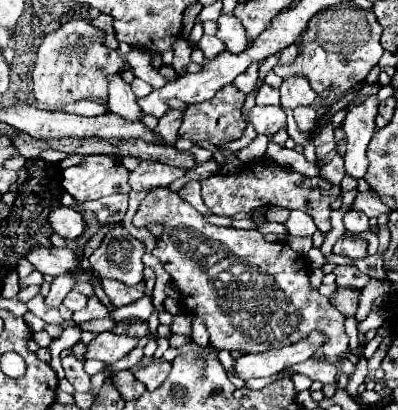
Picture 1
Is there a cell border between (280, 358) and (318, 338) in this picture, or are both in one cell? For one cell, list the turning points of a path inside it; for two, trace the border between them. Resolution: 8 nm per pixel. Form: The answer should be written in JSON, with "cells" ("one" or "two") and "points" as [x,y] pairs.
{"cells":"one","points":[[299,349]]}

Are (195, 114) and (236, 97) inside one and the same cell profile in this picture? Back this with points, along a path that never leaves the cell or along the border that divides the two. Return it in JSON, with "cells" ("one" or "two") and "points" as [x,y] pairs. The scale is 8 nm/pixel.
{"cells":"one","points":[[199,110],[225,110]]}

